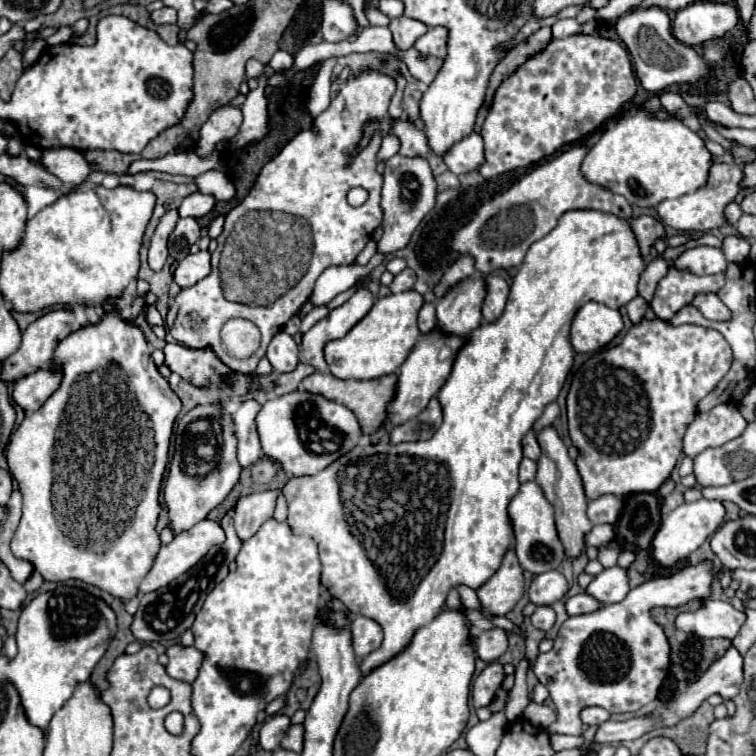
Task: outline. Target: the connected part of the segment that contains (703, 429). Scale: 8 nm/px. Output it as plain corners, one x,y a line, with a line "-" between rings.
723,403
707,413
697,413
683,439
683,455
695,459
703,449
719,447
739,437
745,425
747,421
733,403

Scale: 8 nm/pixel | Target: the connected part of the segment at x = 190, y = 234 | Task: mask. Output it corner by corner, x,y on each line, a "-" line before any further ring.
193,217
179,219
175,231
169,237
169,255
173,259
181,261
189,253
191,245
195,245
199,241
199,237
201,237
201,229

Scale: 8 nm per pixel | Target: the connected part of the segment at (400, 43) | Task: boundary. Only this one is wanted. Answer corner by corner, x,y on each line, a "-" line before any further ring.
395,17
391,19
389,23
389,29
393,33
393,41
399,49
409,49
415,45
415,41
429,29
423,21
417,21
417,19
411,19
411,17

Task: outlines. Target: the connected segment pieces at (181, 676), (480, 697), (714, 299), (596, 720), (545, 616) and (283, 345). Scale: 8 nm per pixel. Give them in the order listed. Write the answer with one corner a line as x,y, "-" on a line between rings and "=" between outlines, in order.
173,643
167,647
167,657
167,673
175,679
192,684
205,655
195,647
183,647
181,643
=
499,661
489,663
489,665
479,673
479,677
473,681
473,689
471,689
475,709
487,707
487,705
495,699
495,693
497,693
497,689
501,687
503,679
505,679
505,671
503,671
503,665
501,665
=
697,293
691,305
697,307
705,319
711,321
725,321
731,317
731,311
721,303
717,293
=
583,707
581,713
579,713
579,717
581,717
581,721
585,725
593,725
595,727
595,725
599,725
599,723
603,723
603,721
609,719
609,711
605,711
601,707
=
539,605
535,609
535,613
531,615
531,623
537,627
537,629
543,629
543,631
549,631
555,623
555,611
549,607
549,605
=
279,331
269,343
267,359
277,373
291,373
299,363
299,345
293,341
291,335

